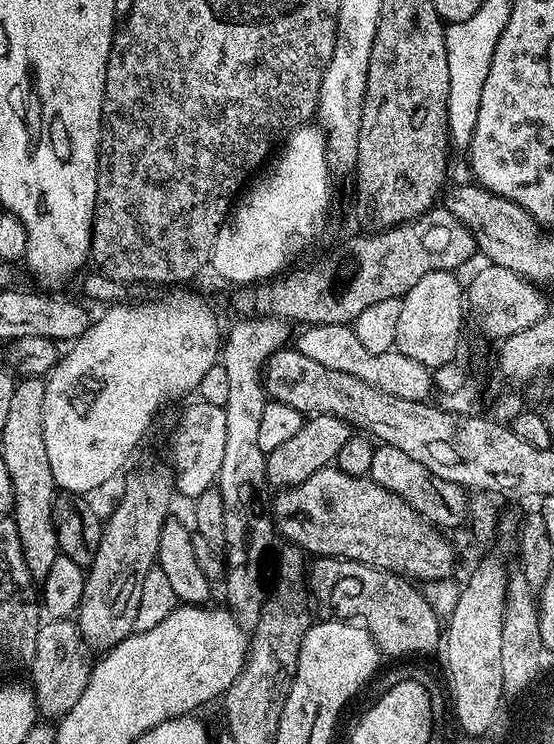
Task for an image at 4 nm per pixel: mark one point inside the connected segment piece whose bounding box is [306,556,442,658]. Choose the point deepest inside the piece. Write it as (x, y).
(397, 615)

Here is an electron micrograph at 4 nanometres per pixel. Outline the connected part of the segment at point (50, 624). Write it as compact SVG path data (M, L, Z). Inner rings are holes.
M71 619L53 620L41 623L38 642L34 642L34 658L30 665L30 685L36 696L36 707L45 721L56 722L78 703L82 690L92 673L93 657L80 634L80 629Z

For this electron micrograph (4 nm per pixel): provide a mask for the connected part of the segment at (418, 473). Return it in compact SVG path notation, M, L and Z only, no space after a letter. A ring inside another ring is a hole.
M380 444L377 447L370 478L378 486L398 494L398 498L405 500L418 515L423 516L429 524L441 530L456 528L463 520L465 523L470 503L469 493L459 488L454 482L446 482L438 478L430 470L426 470L422 462L414 462L410 454L402 454L402 450L394 446Z

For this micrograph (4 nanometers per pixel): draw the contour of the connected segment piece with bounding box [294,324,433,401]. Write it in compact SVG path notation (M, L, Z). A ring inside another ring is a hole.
M318 324L308 326L297 340L294 347L297 352L306 354L306 358L314 358L314 362L322 362L322 366L330 366L330 370L342 370L346 374L354 374L354 378L362 378L370 386L390 394L394 398L427 401L432 392L433 373L422 362L414 362L414 358L406 358L406 354L383 352L370 354L362 342L358 342L355 327L347 324Z

